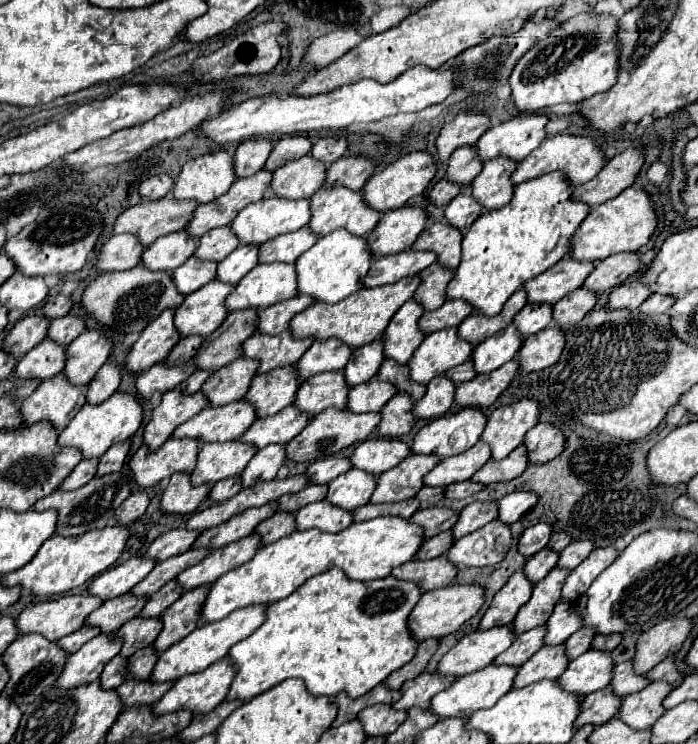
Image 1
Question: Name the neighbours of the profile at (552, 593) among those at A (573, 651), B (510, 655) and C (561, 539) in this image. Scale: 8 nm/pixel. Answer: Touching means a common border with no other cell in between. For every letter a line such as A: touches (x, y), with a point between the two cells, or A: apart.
A: apart
B: touches (530, 629)
C: apart

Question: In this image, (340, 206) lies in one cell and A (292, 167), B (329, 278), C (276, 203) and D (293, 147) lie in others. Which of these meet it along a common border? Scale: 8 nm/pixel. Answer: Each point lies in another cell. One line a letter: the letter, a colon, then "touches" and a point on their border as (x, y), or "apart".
A: touches (315, 191)
B: touches (345, 230)
C: touches (310, 211)
D: apart

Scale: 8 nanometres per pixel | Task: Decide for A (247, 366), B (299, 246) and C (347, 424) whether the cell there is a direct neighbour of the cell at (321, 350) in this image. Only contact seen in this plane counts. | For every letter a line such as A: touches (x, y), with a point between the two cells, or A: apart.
A: apart
B: apart
C: apart

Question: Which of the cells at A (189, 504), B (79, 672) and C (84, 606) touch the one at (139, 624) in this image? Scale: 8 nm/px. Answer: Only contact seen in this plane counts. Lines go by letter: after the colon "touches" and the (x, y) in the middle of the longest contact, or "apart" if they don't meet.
A: apart
B: touches (122, 642)
C: apart

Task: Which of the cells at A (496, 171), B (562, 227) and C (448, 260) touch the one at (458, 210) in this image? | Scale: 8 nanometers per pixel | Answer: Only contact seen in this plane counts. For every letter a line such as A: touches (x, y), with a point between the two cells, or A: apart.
A: touches (478, 201)
B: touches (474, 221)
C: touches (454, 226)

